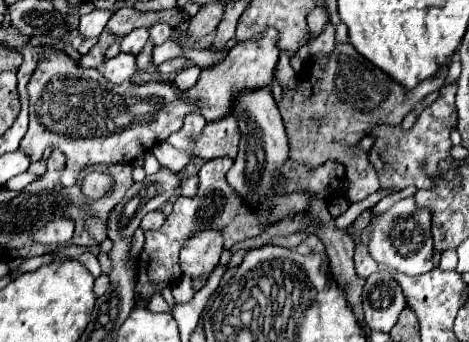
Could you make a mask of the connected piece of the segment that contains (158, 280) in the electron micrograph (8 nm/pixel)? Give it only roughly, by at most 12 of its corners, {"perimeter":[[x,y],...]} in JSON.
{"perimeter":[[232,158],[208,160],[194,198],[146,232],[136,306],[180,276],[178,252],[204,228],[224,248],[266,228],[226,184]]}

